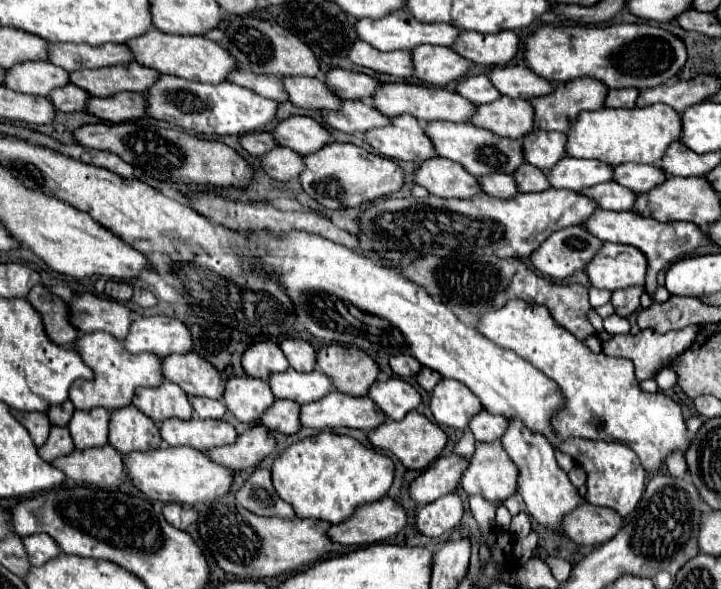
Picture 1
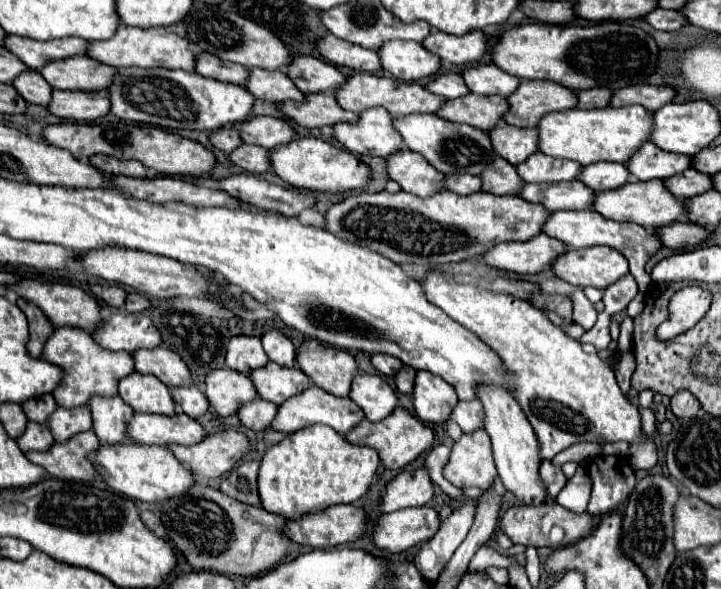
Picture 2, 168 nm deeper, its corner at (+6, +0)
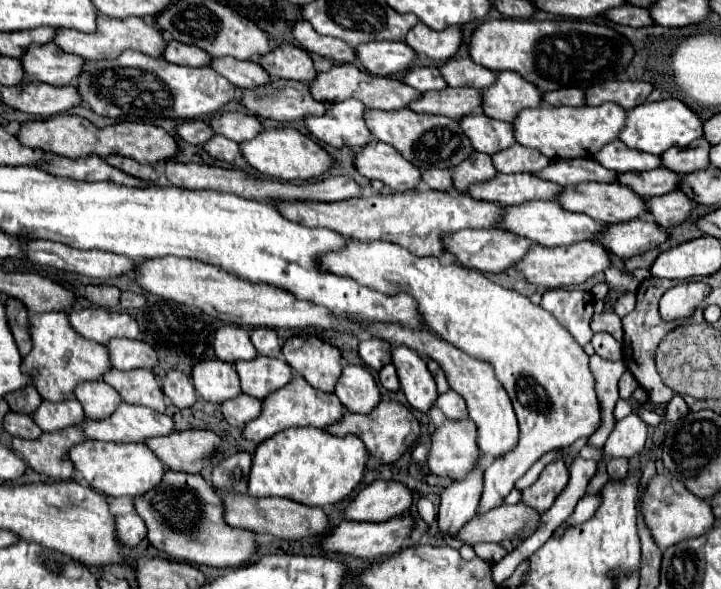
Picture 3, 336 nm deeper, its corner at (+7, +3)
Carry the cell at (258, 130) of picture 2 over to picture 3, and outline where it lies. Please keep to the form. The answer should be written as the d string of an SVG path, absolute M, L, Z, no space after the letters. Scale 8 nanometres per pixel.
M216 113L210 117L208 125L216 135L224 135L236 143L242 143L246 139L252 139L262 131L260 121L254 115L248 113Z

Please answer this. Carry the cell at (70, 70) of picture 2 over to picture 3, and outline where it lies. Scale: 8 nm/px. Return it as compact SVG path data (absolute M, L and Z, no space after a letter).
M34 43L24 51L20 57L24 73L32 75L34 79L50 85L74 85L78 75L82 73L84 59L78 55L68 55L58 49L54 43L38 45Z

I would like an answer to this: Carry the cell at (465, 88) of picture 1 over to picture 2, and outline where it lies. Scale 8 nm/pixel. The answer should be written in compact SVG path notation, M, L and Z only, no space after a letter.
M455 72L439 74L427 88L429 88L433 94L445 96L445 98L449 98L449 100L461 98L461 96L465 96L467 92L471 92L471 90L465 86L465 80L461 78L461 74L455 74Z

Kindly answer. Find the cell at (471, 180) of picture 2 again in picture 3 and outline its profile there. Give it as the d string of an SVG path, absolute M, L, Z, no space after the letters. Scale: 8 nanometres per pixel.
M436 167L422 171L422 183L428 185L430 189L436 189L436 191L448 191L454 187L450 171L448 169L436 169Z

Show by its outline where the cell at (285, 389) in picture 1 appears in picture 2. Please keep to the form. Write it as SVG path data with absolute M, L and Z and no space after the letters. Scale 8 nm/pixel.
M269 362L267 366L253 370L251 380L257 388L257 394L263 400L281 404L291 396L301 394L311 386L311 380L307 374L301 372L301 368L283 368L275 362Z

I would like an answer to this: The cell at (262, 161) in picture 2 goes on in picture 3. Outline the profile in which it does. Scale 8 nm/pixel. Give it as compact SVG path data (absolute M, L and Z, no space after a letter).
M214 135L212 139L208 139L208 143L202 145L202 149L214 157L214 159L222 159L222 161L232 161L236 157L240 157L240 147L238 143L222 137L222 135Z

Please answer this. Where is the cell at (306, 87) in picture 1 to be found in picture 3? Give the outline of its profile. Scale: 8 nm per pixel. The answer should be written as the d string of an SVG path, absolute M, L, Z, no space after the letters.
M220 57L220 59L212 59L210 67L240 89L254 89L264 83L270 83L270 75L258 63L252 61Z

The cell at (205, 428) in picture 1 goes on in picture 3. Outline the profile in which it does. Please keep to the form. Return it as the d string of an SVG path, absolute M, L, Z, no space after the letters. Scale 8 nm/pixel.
M120 403L120 407L110 415L110 419L84 419L78 425L88 439L112 443L134 443L156 435L168 435L174 431L174 423L168 415L130 403Z

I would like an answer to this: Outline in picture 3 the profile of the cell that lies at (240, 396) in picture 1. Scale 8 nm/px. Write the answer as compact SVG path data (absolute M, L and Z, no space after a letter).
M220 359L196 363L196 367L192 367L192 381L198 395L216 405L242 393L234 365Z

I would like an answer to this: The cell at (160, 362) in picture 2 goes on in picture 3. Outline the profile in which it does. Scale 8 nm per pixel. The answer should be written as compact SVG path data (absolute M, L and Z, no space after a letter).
M112 339L112 343L108 343L106 349L114 369L124 369L124 371L136 367L152 369L158 363L156 351L148 343L138 339Z

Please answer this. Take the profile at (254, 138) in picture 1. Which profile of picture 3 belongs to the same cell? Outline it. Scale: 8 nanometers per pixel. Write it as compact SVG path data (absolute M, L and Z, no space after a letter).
M196 119L196 121L184 121L176 127L176 135L180 139L184 139L186 143L192 143L192 145L202 145L206 143L214 133L212 129L208 127L206 121L202 119Z

